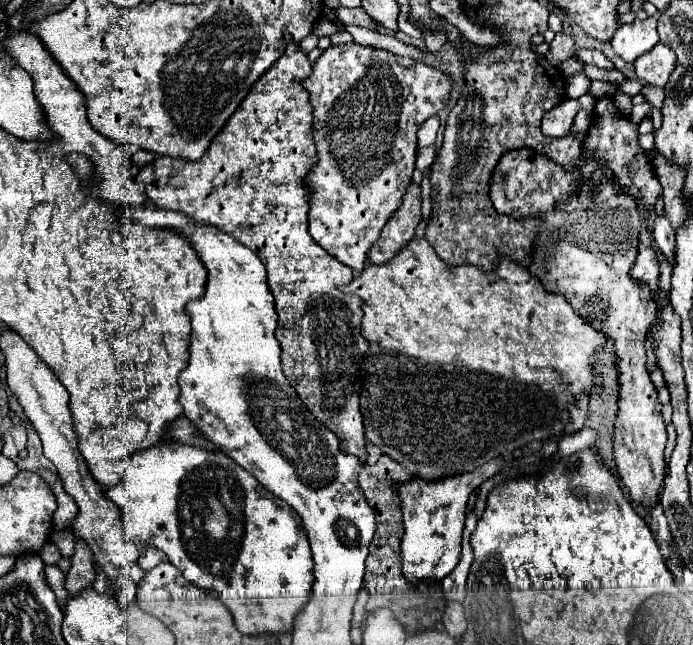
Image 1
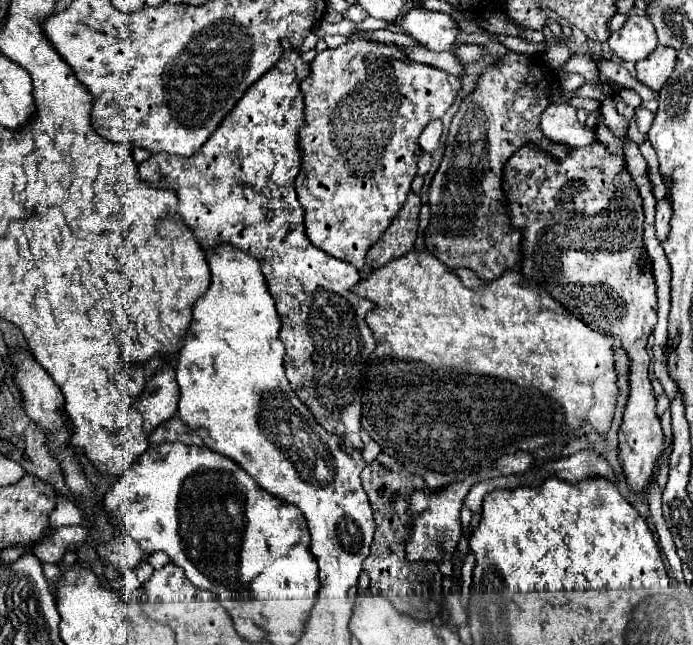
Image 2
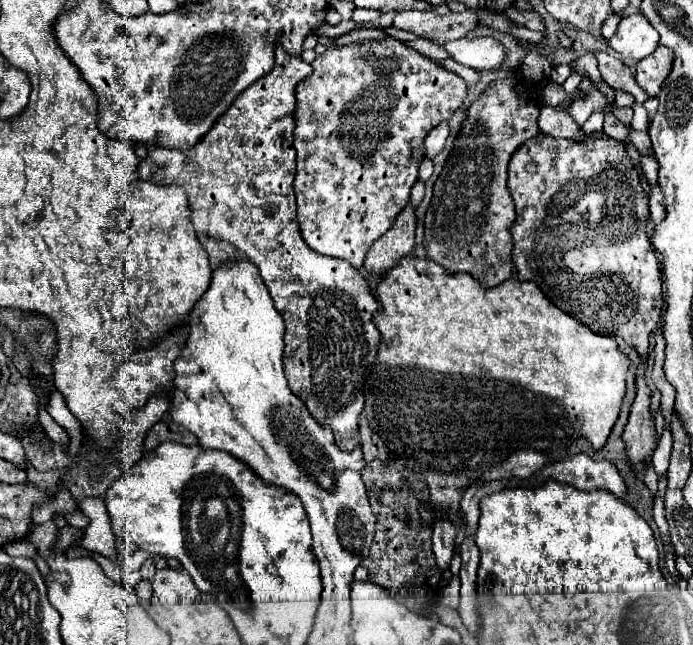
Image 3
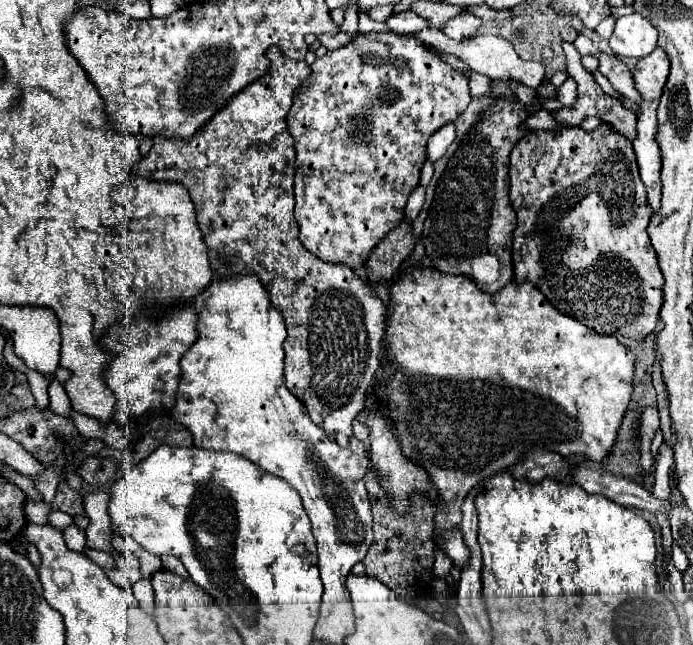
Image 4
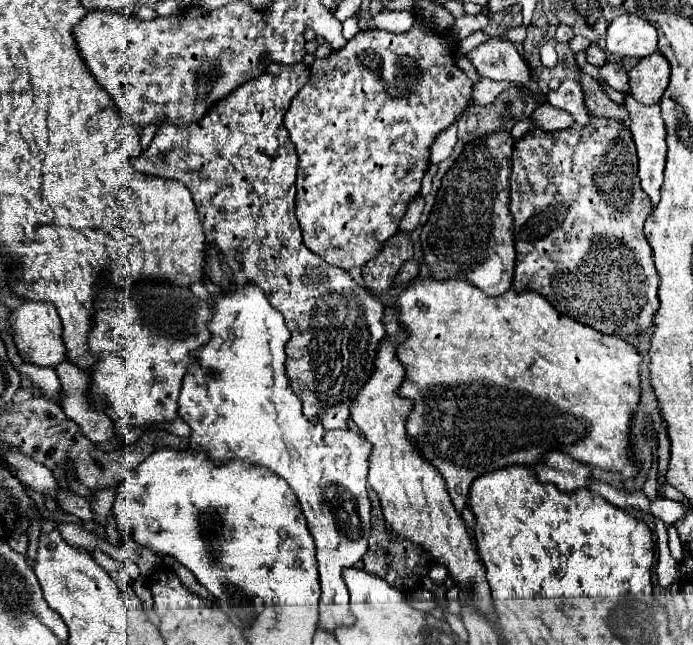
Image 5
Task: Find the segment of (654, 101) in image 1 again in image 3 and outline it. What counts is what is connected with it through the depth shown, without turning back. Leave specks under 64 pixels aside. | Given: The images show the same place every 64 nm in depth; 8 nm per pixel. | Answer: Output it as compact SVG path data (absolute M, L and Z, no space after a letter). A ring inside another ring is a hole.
M594 52L596 60L600 62L600 74L602 78L614 88L614 90L624 90L628 94L632 94L636 98L636 102L644 102L648 100L648 94L636 84L632 70L620 60L614 58L608 52Z

